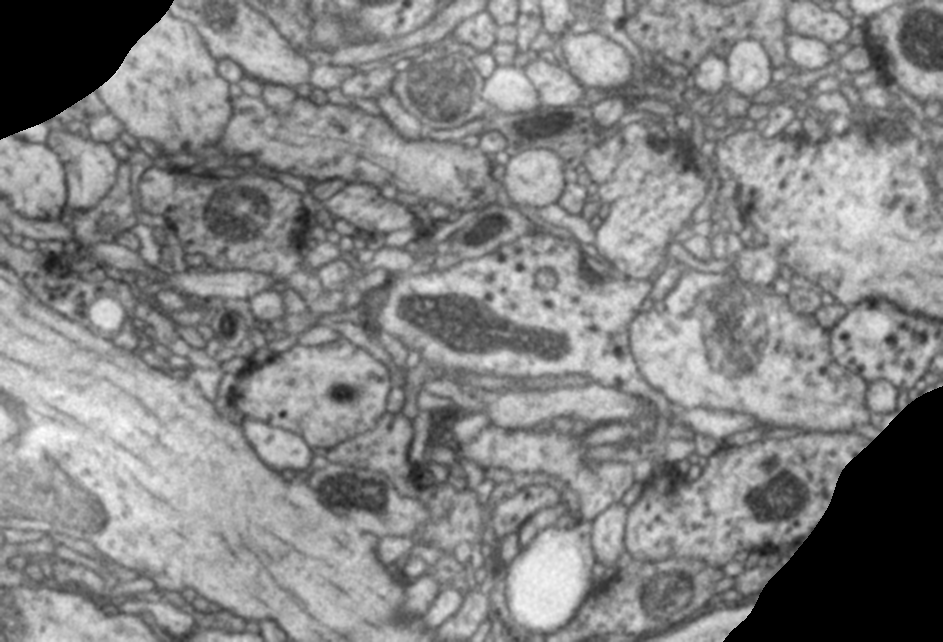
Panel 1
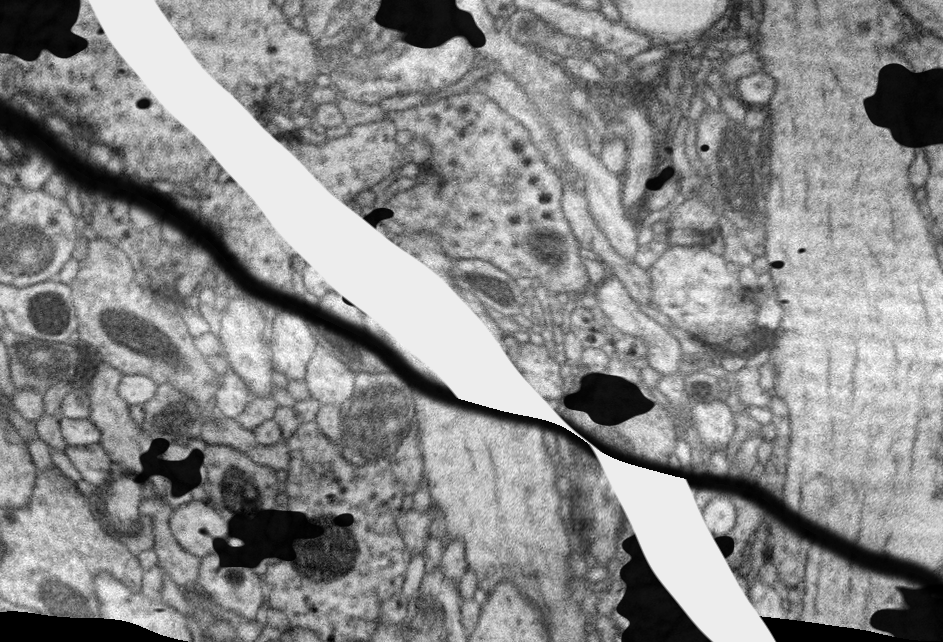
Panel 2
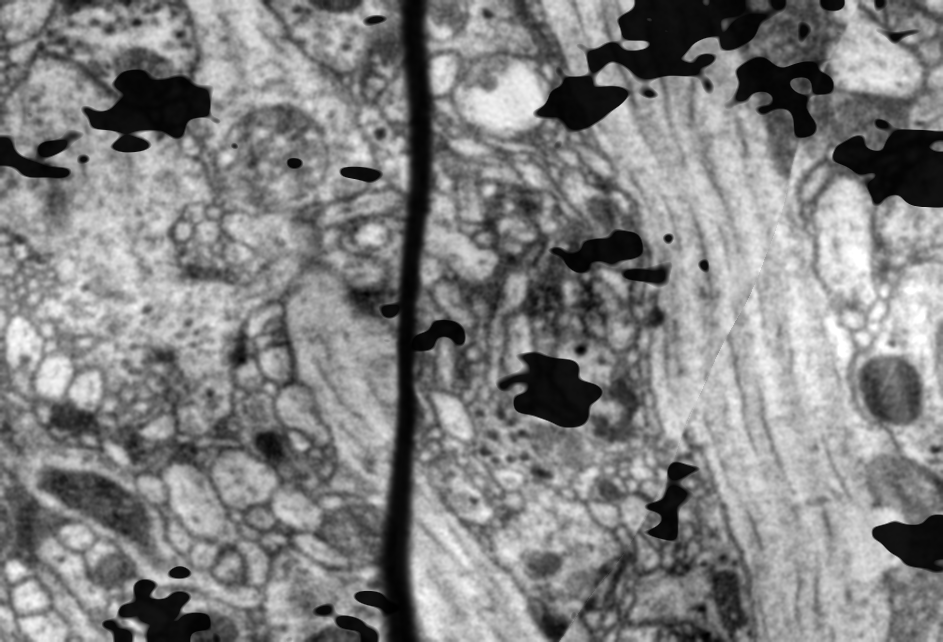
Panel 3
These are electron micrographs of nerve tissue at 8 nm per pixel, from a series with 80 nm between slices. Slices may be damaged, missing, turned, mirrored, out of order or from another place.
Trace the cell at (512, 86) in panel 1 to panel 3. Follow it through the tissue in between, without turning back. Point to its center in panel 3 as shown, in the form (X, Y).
(298, 509)

